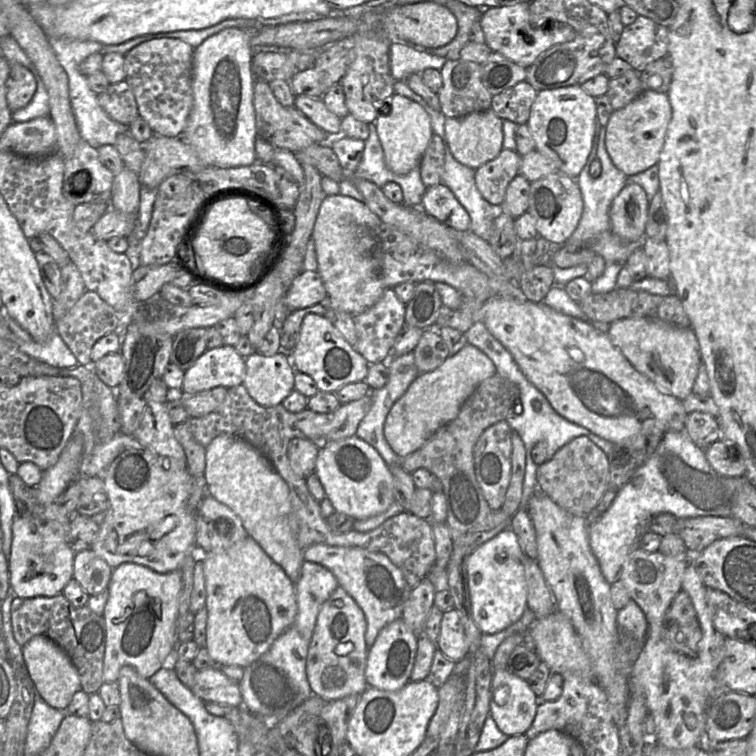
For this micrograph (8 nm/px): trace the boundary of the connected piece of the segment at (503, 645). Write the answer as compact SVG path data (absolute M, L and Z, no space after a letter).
M518 632L505 638L498 646L495 654L490 659L491 686L489 703L489 715L494 719L501 732L508 736L524 734L531 726L536 714L537 705L541 698L530 688L528 682L507 669L507 660L513 649L522 644L525 632Z

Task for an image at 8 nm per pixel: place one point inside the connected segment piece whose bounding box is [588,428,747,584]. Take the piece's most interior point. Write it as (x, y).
(676, 478)

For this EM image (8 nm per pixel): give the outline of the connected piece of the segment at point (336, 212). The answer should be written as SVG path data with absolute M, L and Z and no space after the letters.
M341 194L326 196L320 206L313 232L317 257L317 272L327 291L329 304L355 316L376 304L385 291L378 261L373 256L373 246L382 221L369 207L358 200Z

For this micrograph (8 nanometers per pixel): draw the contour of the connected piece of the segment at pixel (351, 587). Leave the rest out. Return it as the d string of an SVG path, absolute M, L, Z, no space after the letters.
M312 544L303 551L305 561L321 564L336 577L340 586L363 610L367 621L365 642L371 647L379 632L396 619L402 618L411 589L402 572L383 553L363 548Z

